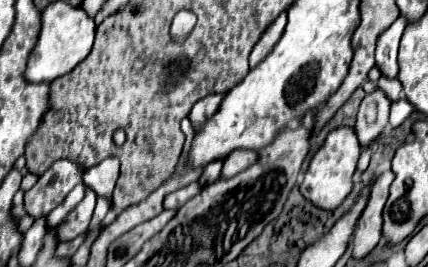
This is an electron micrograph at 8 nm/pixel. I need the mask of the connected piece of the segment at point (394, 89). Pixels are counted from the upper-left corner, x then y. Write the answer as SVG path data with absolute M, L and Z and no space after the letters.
M380 78L378 82L376 82L386 94L388 94L388 98L390 98L390 102L398 102L398 100L402 100L404 98L404 92L402 92L402 86L398 84L398 78Z

